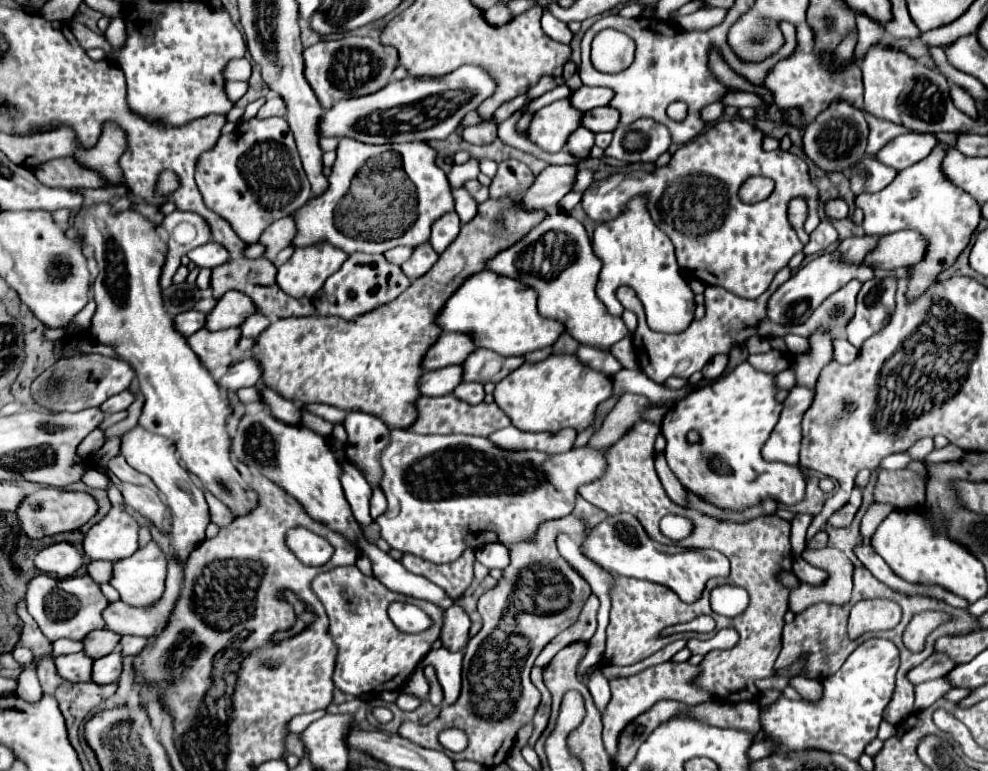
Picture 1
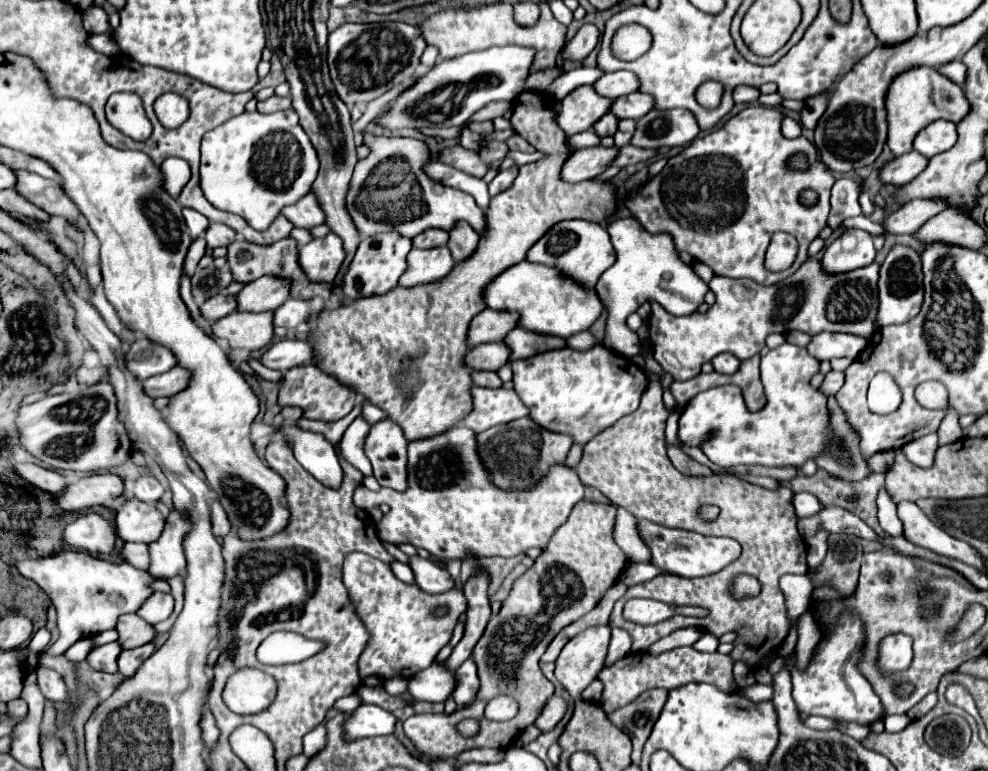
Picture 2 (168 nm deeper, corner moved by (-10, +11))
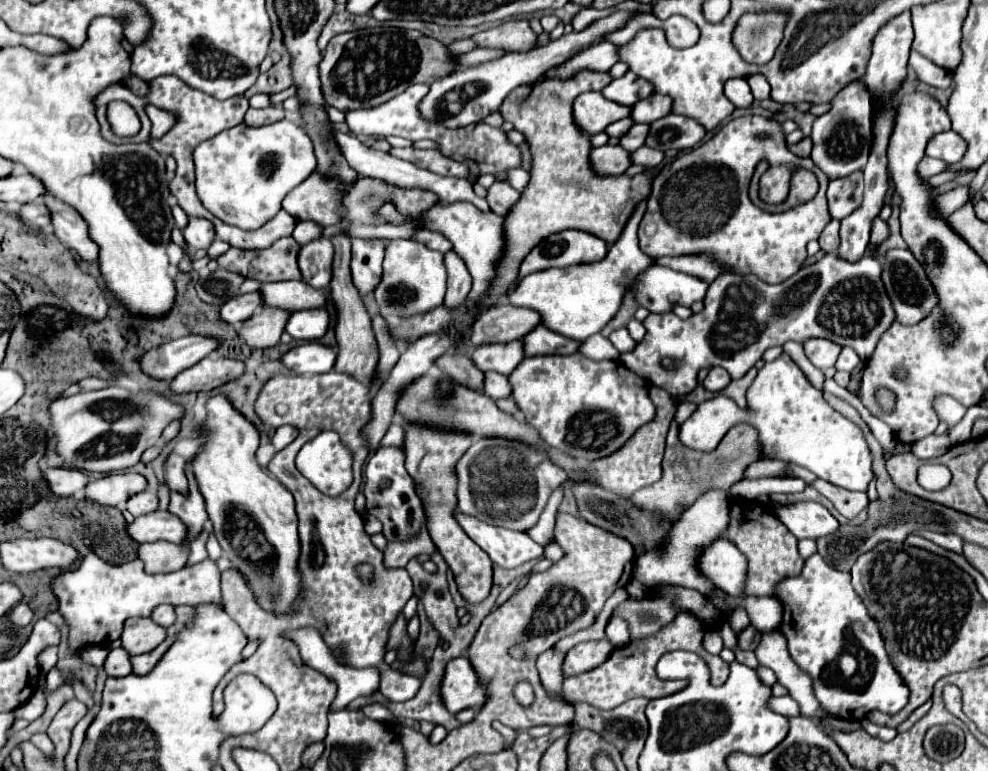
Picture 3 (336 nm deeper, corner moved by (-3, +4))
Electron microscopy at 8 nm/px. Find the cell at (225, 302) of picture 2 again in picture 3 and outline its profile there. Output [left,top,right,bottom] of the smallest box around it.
[221,292,261,324]

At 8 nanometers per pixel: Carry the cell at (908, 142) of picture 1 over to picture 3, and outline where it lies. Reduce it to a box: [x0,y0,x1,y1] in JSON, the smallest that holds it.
[925,130,965,162]

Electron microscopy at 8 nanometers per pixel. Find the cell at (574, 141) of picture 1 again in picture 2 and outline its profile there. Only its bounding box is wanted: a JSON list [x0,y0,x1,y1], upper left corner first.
[594,113,620,137]

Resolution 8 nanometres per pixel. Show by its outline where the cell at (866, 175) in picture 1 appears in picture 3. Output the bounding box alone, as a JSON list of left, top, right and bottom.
[917,158,947,178]

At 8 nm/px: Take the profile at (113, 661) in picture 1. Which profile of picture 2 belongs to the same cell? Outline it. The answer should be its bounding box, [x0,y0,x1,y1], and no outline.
[118,643,156,677]

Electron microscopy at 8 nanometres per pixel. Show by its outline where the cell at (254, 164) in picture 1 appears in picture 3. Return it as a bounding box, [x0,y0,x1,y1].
[193,118,317,230]

